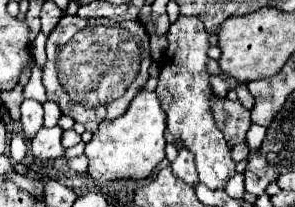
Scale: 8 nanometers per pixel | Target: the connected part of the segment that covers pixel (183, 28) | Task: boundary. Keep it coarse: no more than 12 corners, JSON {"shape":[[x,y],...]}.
{"shape":[[170,24],[156,92],[168,130],[196,156],[200,182],[234,174],[210,110],[208,32]]}

